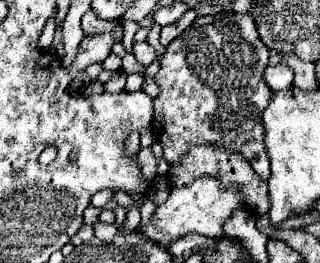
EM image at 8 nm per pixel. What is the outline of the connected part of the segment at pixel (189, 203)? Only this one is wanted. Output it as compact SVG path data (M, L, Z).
M209 175L193 181L185 187L175 187L167 201L157 207L153 221L147 227L139 227L137 231L145 233L149 239L167 245L169 237L181 237L185 233L201 233L207 237L221 237L223 235L223 223L233 215L237 207L243 207L245 201L239 195L239 187L229 185L221 187L219 179L213 179Z

